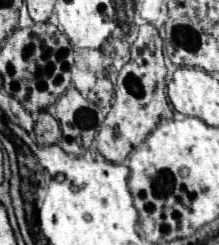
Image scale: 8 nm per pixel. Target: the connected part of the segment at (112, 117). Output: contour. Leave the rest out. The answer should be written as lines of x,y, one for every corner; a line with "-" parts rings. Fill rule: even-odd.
144,25
138,41
132,45
132,59
118,73
114,85
114,103
100,127
96,145
98,151
114,163
122,163
134,147
138,147
146,135
162,121
172,117
172,109
166,99
166,65
162,55
162,39
152,25

